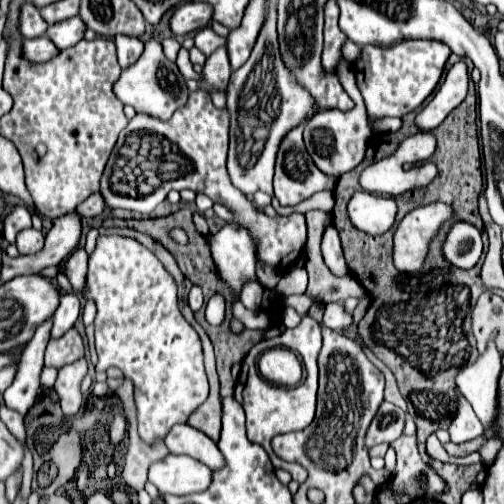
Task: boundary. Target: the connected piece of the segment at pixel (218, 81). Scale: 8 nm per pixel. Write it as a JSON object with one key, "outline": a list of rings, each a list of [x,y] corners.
{"outline":[[[219,48],[215,50],[203,68],[203,80],[201,86],[207,94],[211,94],[213,90],[225,90],[229,84],[229,76],[231,76],[231,66],[229,66],[229,58],[227,58],[227,48]]]}

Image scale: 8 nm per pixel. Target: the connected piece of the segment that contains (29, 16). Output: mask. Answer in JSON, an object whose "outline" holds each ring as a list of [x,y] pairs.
{"outline":[[[25,4],[21,8],[21,18],[19,18],[19,30],[23,34],[23,38],[39,38],[47,32],[47,22],[43,22],[39,8]]]}

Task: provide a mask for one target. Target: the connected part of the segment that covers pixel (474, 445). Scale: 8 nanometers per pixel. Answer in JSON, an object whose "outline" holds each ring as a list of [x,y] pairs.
{"outline":[[[483,438],[465,442],[465,444],[445,444],[445,450],[447,450],[451,456],[467,456],[467,454],[475,452],[475,450],[481,446],[481,442],[483,442]]]}

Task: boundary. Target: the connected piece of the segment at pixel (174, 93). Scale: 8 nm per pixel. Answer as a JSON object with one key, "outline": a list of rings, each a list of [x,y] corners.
{"outline":[[[157,40],[145,42],[145,52],[141,54],[141,58],[133,66],[121,72],[121,78],[115,82],[113,88],[115,88],[117,98],[123,104],[133,106],[135,112],[139,114],[151,114],[159,120],[169,120],[175,114],[175,110],[179,110],[179,106],[187,104],[187,98],[189,98],[185,78],[177,70],[175,62],[165,58],[161,42]]]}

